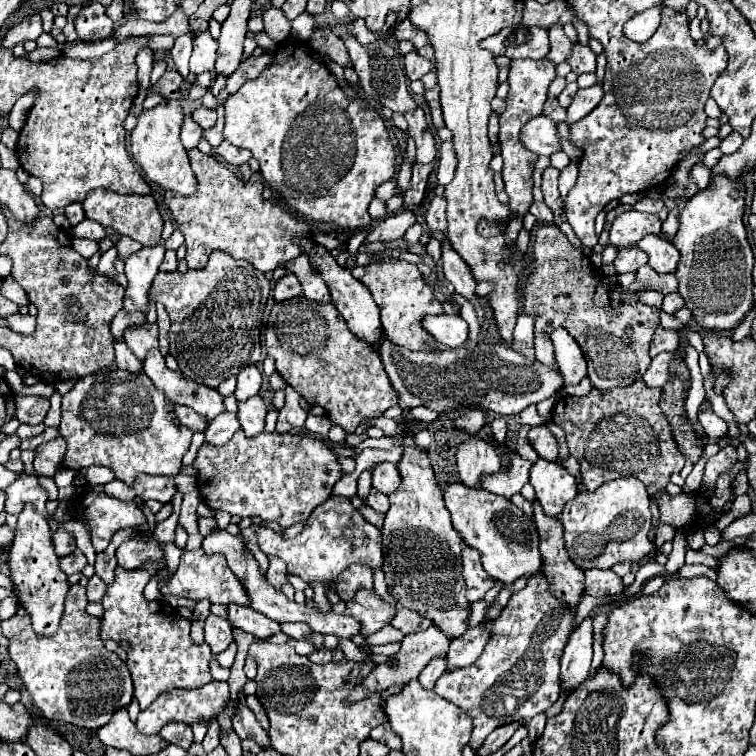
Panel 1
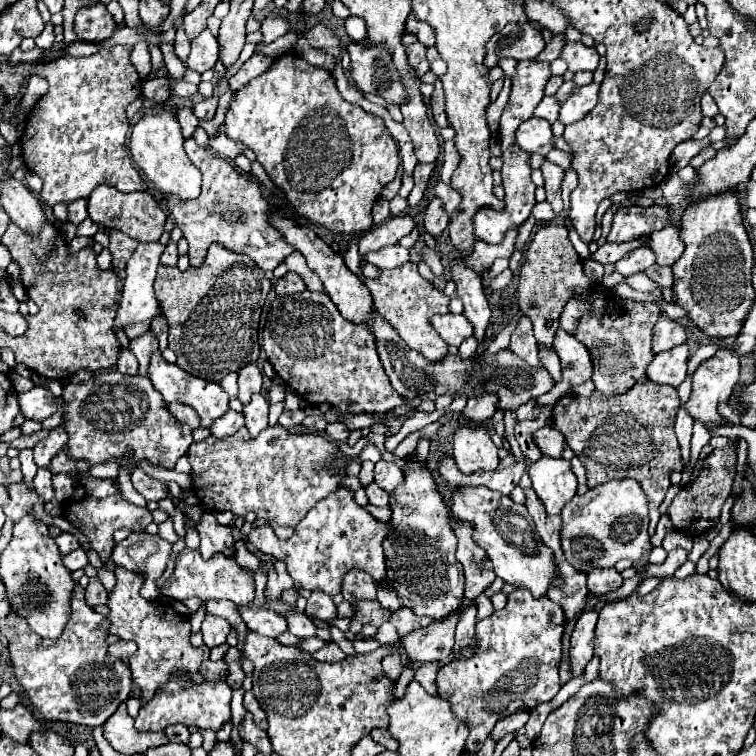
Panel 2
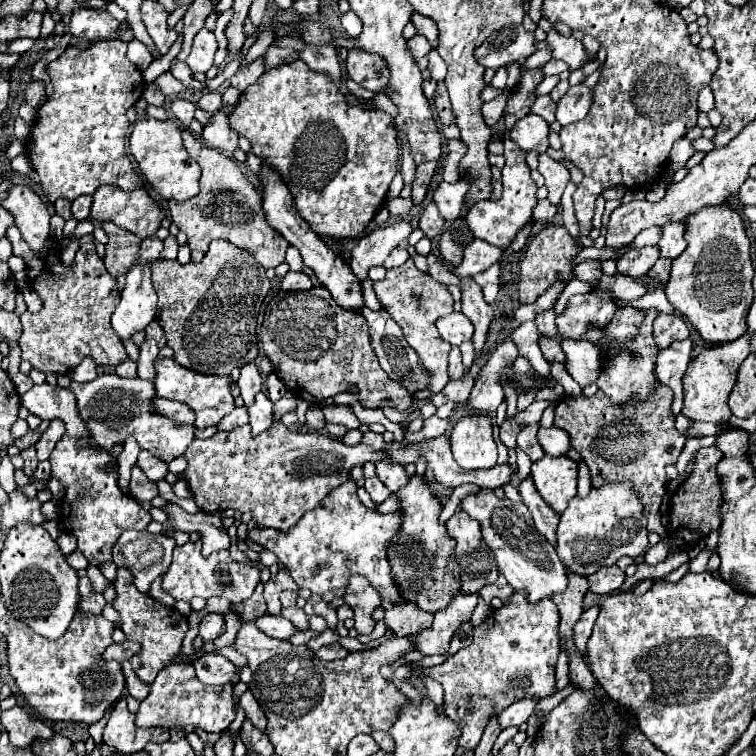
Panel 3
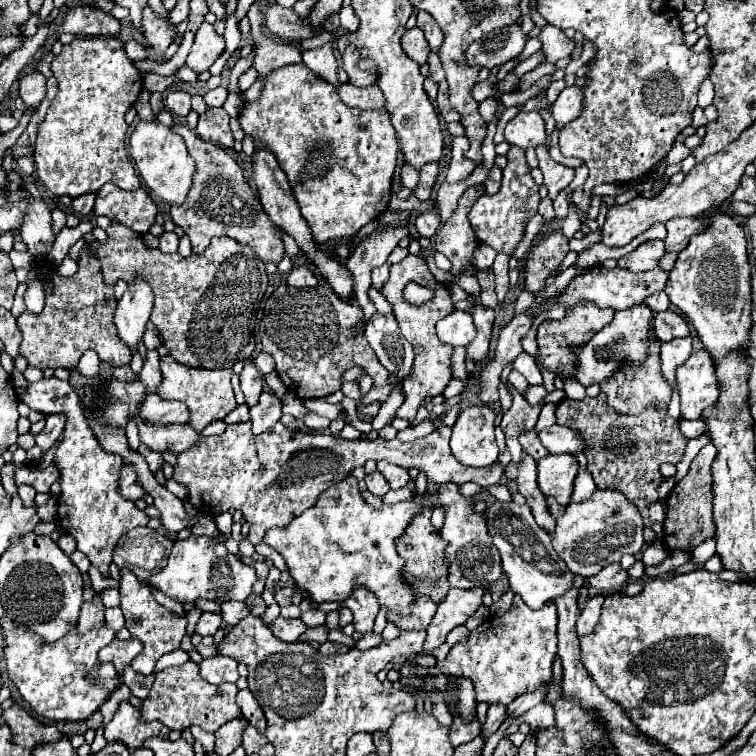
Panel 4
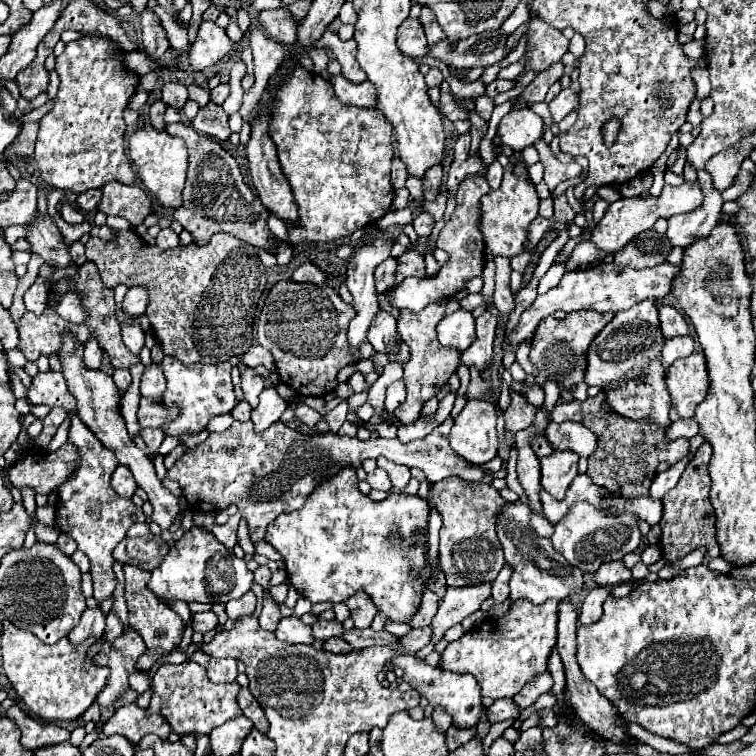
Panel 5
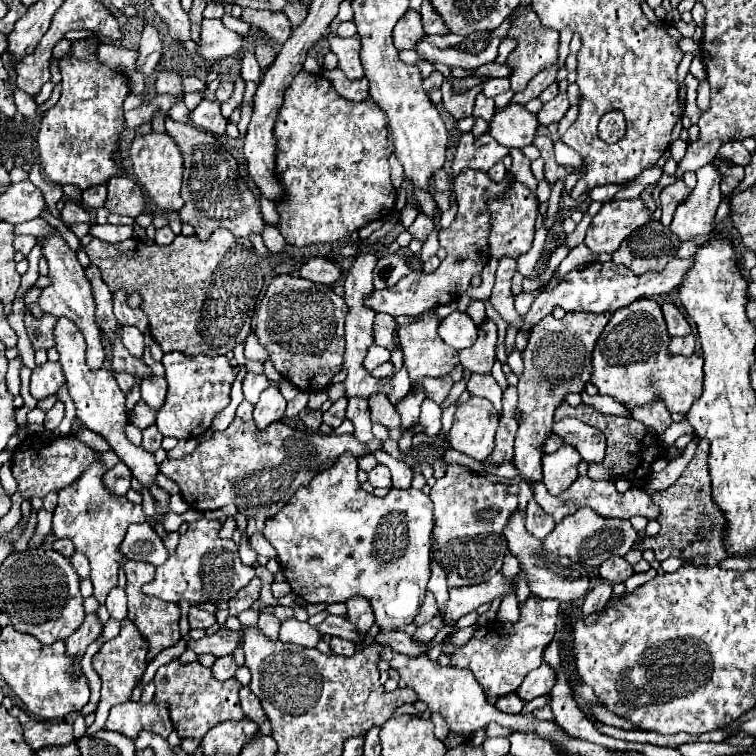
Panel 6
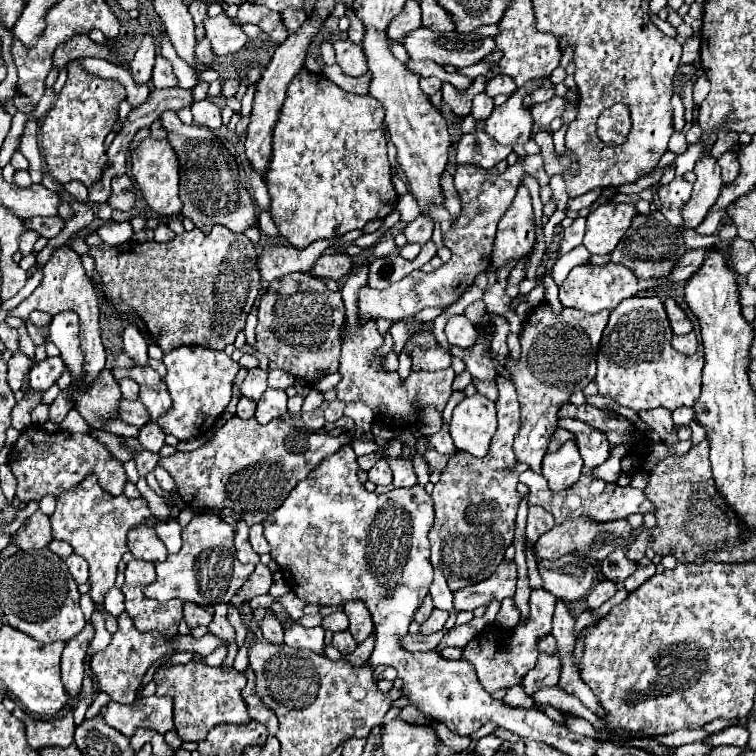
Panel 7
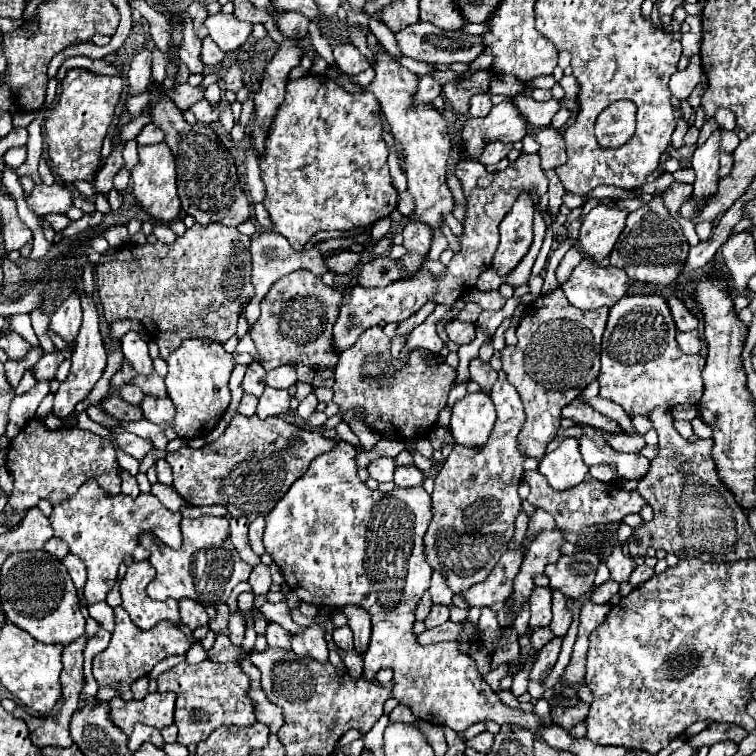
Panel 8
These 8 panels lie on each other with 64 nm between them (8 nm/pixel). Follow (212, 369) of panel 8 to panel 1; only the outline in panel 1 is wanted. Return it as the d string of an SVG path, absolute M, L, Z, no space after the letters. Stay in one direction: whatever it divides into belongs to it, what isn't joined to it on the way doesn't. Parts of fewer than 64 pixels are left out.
M152 348L146 354L144 374L154 382L154 386L158 390L162 390L166 394L166 398L170 402L190 406L200 416L204 416L208 422L212 422L218 414L222 414L226 410L224 396L218 390L198 384L198 382L186 378L182 372L170 370L158 348Z

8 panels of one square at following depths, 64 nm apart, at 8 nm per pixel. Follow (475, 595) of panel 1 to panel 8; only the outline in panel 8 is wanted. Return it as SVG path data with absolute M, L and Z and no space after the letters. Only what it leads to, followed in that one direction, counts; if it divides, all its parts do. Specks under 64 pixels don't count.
M504 370L490 390L490 398L498 408L498 420L490 440L482 448L462 448L454 444L440 474L434 480L432 520L424 536L426 562L440 572L452 592L464 592L482 582L500 556L508 550L514 534L514 522L520 512L518 484L524 474L526 454L518 448L518 432L526 422L518 390L508 382Z

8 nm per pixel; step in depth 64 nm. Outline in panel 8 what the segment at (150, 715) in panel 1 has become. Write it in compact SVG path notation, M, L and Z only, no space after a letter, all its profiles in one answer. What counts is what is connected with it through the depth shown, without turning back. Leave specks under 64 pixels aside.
M202 660L200 664L178 664L158 676L158 692L176 692L174 724L178 726L176 742L182 746L198 744L210 736L218 726L252 726L256 724L254 702L248 696L250 678L242 672L238 662L212 662Z

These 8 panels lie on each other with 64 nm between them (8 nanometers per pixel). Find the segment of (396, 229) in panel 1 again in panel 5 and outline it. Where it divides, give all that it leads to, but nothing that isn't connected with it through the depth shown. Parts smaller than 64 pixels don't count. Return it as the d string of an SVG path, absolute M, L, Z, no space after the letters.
M376 236L372 242L368 242L362 248L358 248L352 254L350 262L348 262L348 272L346 272L346 276L348 276L348 290L352 294L352 306L356 310L356 316L348 324L348 344L350 344L354 354L358 354L360 344L366 340L366 332L370 328L370 320L374 320L374 316L376 316L376 312L380 308L378 306L378 292L374 288L374 268L382 260L386 260L390 256L390 248L392 248L392 240L388 240L384 236Z

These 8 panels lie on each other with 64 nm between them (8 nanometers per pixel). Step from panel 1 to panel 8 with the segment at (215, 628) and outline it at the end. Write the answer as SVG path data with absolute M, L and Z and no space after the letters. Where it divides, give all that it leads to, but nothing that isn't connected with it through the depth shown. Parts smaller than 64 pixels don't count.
M180 600L180 622L190 630L208 624L208 614L202 604L194 604L194 600Z

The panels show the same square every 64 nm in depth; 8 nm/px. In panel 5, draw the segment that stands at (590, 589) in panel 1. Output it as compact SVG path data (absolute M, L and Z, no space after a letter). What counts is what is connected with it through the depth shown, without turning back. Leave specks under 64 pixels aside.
M622 560L606 562L594 574L594 582L600 586L616 586L616 584L624 584L630 580L632 580L630 568L626 568L626 564Z

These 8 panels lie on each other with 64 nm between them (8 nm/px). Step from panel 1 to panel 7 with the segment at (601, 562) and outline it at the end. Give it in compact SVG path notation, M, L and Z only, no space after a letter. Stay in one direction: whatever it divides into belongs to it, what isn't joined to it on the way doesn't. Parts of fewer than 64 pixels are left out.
M586 518L568 520L564 524L554 526L550 532L542 534L536 540L534 556L536 556L536 562L542 562L542 560L558 560L562 554L580 552L588 560L592 558L592 562L598 562L598 560L604 560L616 546L620 546L620 544L626 546L630 532L632 532L632 528L626 520L614 520L614 522L592 522L592 520L586 520Z

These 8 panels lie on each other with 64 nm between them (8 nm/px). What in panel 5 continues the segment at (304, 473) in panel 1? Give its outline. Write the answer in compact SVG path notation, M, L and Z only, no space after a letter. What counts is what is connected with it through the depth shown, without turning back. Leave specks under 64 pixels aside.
M448 416L426 438L402 444L398 438L396 440L370 438L370 440L362 442L358 438L338 436L338 434L332 434L332 432L302 434L302 432L296 432L296 430L288 428L282 422L276 422L270 428L266 428L264 432L258 434L258 432L254 432L252 422L234 422L228 430L212 432L202 444L198 444L192 450L186 450L186 454L180 460L176 460L170 470L166 470L166 478L180 484L180 488L184 492L184 498L194 512L220 512L220 510L226 510L230 504L236 504L242 518L246 518L246 522L248 522L252 542L256 542L256 540L264 538L266 526L270 522L274 522L278 514L298 510L318 482L322 482L328 476L334 476L344 466L354 464L354 468L358 468L366 458L386 456L388 460L394 460L396 464L404 464L408 468L420 468L420 470L426 472L430 482L438 482L438 480L444 480L444 478L450 478L450 476L460 476L464 480L474 480L474 482L490 482L492 476L488 476L480 466L466 464L460 456L454 454L454 450L448 444L450 428L452 428L452 416Z

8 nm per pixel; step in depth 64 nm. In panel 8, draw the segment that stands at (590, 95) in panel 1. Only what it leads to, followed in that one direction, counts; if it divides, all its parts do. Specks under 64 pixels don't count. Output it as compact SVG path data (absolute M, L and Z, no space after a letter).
M516 94L512 96L514 106L522 112L522 116L528 120L530 126L534 128L544 128L550 124L552 116L558 112L558 102L552 98L548 102L536 102L532 96L526 94Z

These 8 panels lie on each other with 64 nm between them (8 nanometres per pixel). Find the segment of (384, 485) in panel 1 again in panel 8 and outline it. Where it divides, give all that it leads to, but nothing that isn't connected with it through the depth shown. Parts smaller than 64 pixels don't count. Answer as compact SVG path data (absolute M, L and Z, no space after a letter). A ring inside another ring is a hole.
M340 422L337 425L336 432L339 439L347 441L360 449L360 441L358 437L351 431L350 427L345 422ZM398 466L394 472L394 484L398 488L416 488L422 486L424 472L418 466Z

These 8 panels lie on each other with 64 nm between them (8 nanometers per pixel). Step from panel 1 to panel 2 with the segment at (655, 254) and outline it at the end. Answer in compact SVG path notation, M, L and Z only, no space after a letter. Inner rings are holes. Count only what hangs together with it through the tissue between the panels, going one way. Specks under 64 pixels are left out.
M666 226L650 234L650 248L656 252L656 264L672 266L684 252L680 238L680 226ZM638 240L628 242L628 244L610 244L610 242L606 242L606 244L600 246L596 252L592 252L590 258L594 258L594 260L600 262L600 264L610 264L610 262L618 262L628 250L638 248L638 246L640 246Z

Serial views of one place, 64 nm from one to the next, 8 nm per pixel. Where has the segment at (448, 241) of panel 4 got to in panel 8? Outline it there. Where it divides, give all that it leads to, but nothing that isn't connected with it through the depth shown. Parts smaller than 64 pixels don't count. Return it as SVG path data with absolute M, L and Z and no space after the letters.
M520 154L506 170L488 172L476 160L460 160L454 172L460 178L464 196L468 200L468 212L464 220L464 234L460 236L462 250L452 258L446 268L446 274L440 278L430 278L430 272L418 272L408 280L394 282L386 288L350 288L350 294L344 294L344 302L338 312L338 320L334 322L332 346L336 354L354 346L356 340L366 332L366 328L378 326L380 322L402 322L410 318L414 312L422 308L426 300L434 300L436 304L454 304L464 292L476 286L478 276L492 266L494 252L498 248L498 226L504 216L510 212L520 194L528 194L530 198L540 198L548 192L548 180L544 170L540 168L538 154Z

